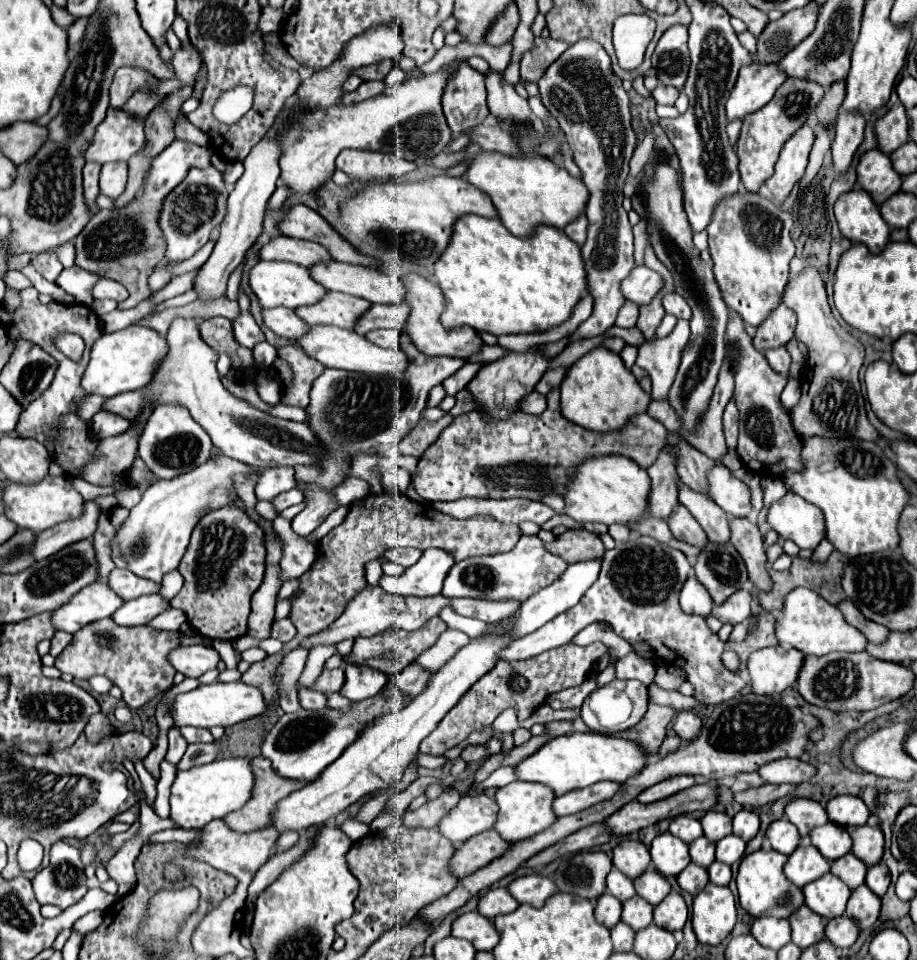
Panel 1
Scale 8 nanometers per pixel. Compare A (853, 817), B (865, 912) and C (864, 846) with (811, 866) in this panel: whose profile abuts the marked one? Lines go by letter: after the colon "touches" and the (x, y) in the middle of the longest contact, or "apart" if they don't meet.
A: apart
B: apart
C: apart

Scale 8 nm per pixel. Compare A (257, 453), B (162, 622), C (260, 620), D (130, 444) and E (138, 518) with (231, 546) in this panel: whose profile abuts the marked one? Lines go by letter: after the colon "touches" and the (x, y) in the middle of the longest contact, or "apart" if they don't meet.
A: apart
B: touches (181, 610)
C: touches (251, 597)
D: apart
E: touches (195, 527)

